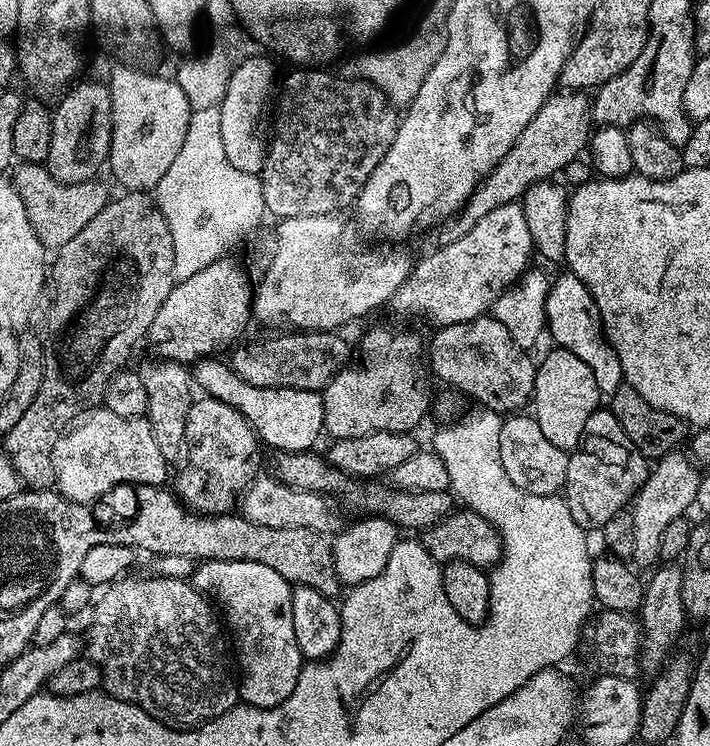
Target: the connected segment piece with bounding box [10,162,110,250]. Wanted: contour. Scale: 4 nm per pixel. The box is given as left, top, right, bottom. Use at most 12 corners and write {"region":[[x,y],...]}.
{"region":[[40,162],[10,179],[34,234],[61,248],[110,199],[99,179],[63,184]]}

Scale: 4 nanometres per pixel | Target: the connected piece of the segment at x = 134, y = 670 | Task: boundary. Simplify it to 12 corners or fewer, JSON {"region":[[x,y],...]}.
{"region":[[121,579],[91,609],[103,691],[181,730],[236,707],[217,609]]}

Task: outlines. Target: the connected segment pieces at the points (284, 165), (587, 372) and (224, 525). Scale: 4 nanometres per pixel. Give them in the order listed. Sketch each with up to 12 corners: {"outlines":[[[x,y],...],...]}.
{"outlines":[[[292,71],[258,174],[277,221],[360,199],[400,128],[365,80]],[[566,348],[537,365],[532,408],[542,434],[570,452],[602,393]],[[139,485],[111,543],[153,557],[262,562],[341,595],[332,540],[309,528],[201,516]]]}

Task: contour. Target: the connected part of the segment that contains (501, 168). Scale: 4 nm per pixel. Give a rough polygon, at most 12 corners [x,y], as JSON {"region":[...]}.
{"region":[[560,90],[468,199],[447,239],[551,181],[594,128],[590,100]]}

